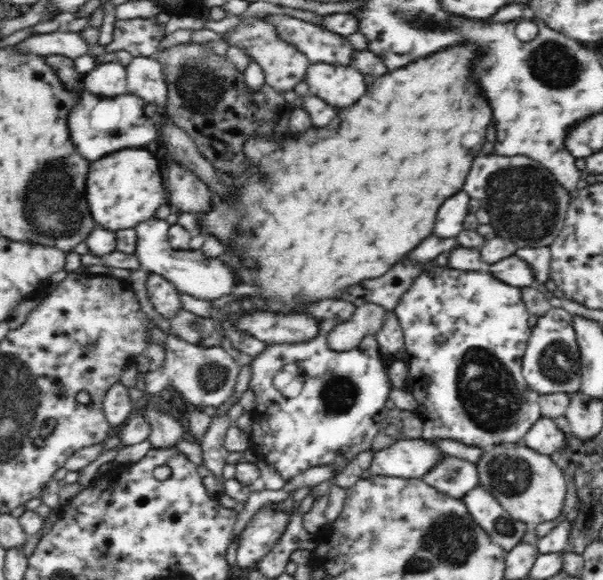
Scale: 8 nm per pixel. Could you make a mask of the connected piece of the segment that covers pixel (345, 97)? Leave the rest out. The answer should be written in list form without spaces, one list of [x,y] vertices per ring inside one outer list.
[[[311,63],[306,71],[307,85],[309,85],[309,94],[316,95],[317,98],[325,100],[337,106],[337,110],[343,110],[345,106],[353,106],[361,94],[365,94],[364,74],[355,67],[349,67],[348,64],[330,63]]]

